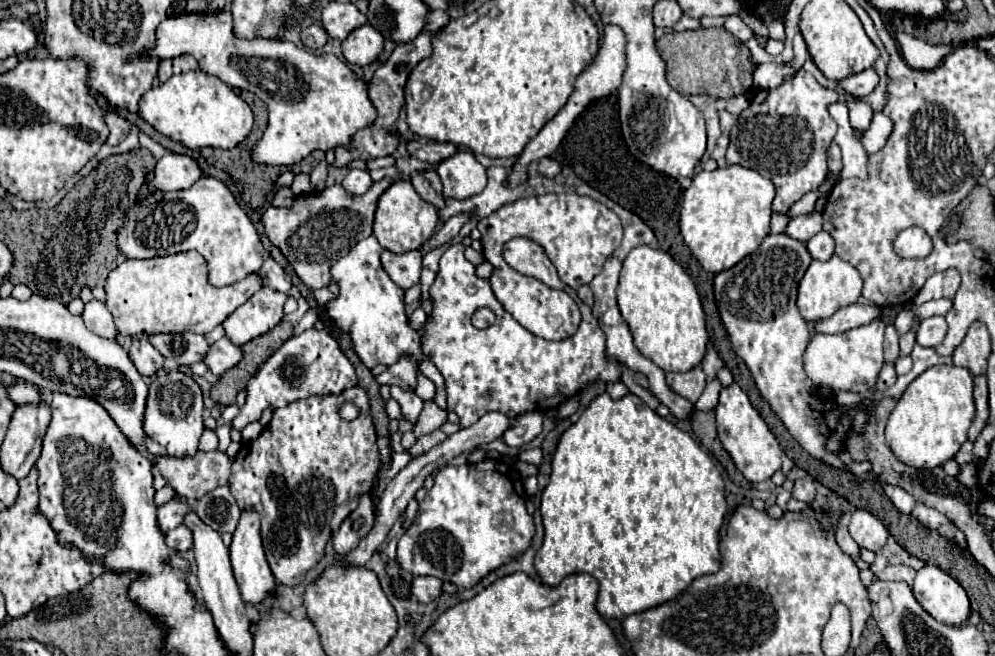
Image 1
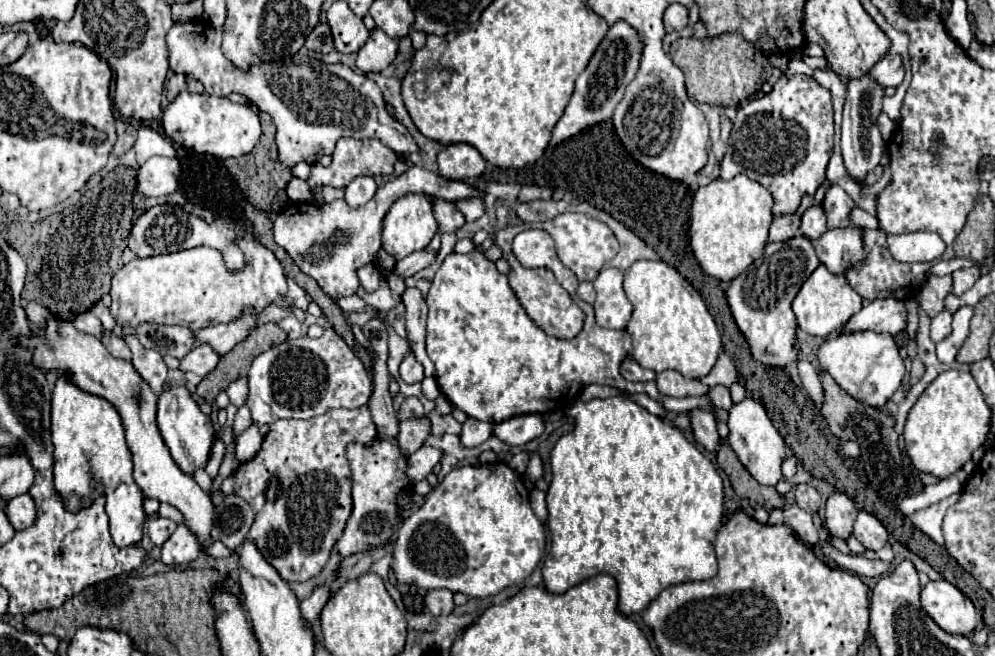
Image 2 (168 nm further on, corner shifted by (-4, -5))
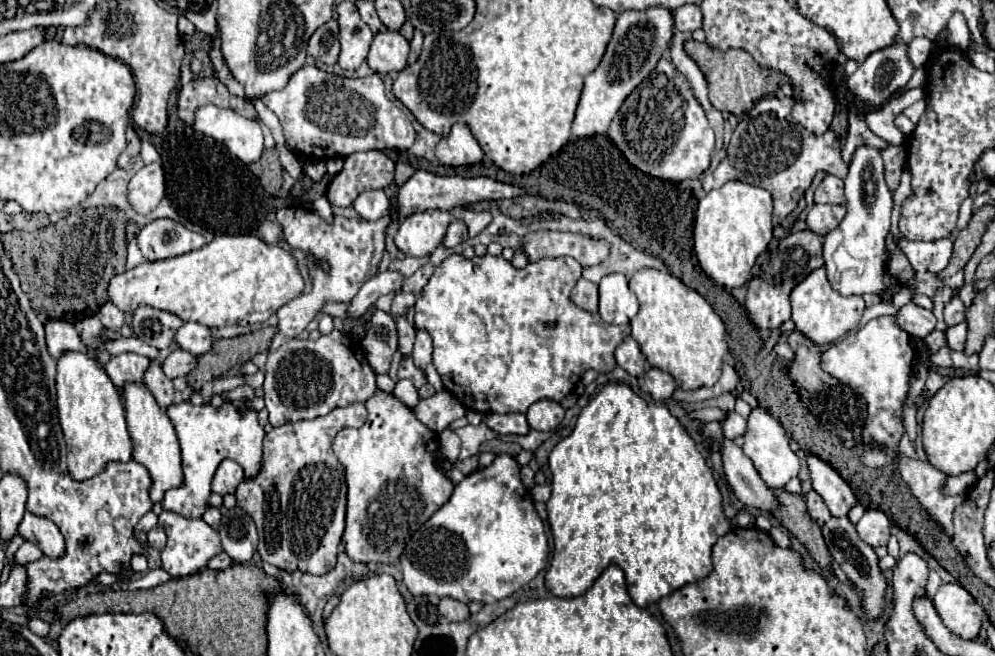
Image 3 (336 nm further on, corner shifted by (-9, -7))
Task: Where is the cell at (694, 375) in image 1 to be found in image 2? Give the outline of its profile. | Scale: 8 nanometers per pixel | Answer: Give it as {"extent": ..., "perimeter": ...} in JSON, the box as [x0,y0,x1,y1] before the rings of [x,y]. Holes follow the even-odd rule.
{"extent":[656,371,708,397],"perimeter":[[[662,371],[656,375],[656,387],[662,395],[668,397],[688,397],[688,395],[704,395],[708,393],[708,387],[696,379],[686,379],[678,371]]]}

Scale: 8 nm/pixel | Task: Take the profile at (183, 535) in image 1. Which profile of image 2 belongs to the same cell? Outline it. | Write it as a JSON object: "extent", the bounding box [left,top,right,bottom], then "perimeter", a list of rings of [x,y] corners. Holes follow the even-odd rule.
{"extent":[162,523,202,565],"perimeter":[[[180,523],[170,539],[162,545],[162,563],[164,565],[186,565],[192,563],[202,551],[202,543],[190,531],[186,523]]]}

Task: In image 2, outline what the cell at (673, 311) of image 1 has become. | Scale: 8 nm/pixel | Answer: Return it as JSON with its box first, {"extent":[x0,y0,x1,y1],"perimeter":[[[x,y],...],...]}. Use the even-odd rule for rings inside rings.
{"extent":[624,261,722,379],"perimeter":[[[636,261],[628,273],[624,273],[624,291],[634,305],[632,317],[628,321],[628,333],[632,335],[632,357],[646,369],[656,373],[666,369],[680,371],[686,379],[700,379],[710,373],[714,367],[718,353],[722,349],[718,327],[708,313],[700,293],[670,265],[664,261]]]}

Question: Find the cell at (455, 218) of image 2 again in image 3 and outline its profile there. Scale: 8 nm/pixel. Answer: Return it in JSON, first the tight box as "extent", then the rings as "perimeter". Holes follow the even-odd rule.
{"extent":[443,219,469,247],"perimeter":[[[455,219],[455,221],[447,227],[447,235],[445,235],[443,245],[445,245],[445,247],[457,247],[459,243],[463,243],[463,241],[467,241],[467,239],[469,239],[467,225],[465,225],[461,219]]]}

